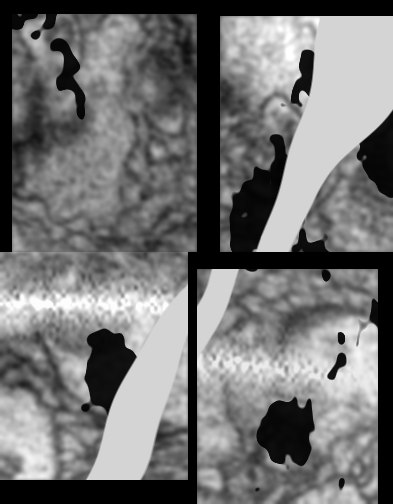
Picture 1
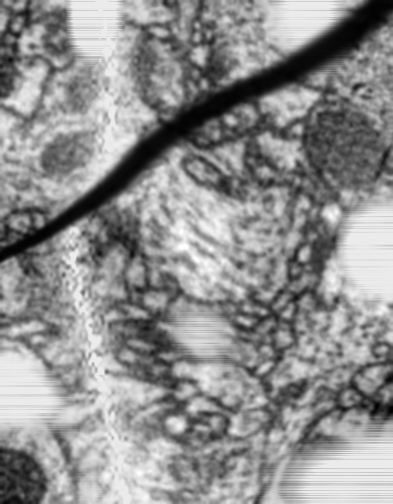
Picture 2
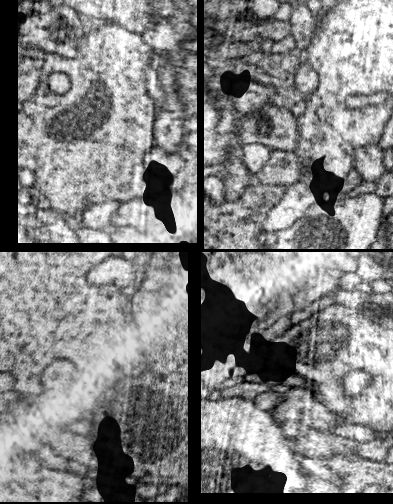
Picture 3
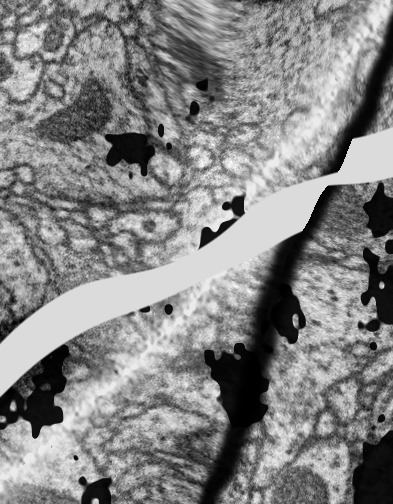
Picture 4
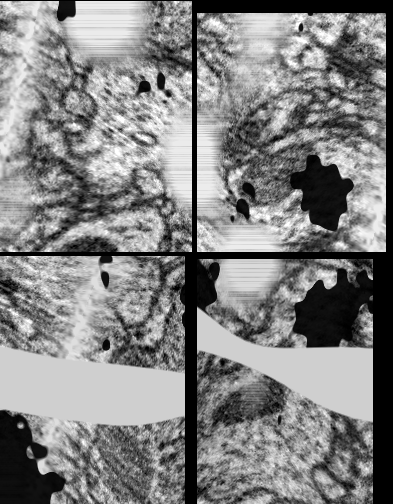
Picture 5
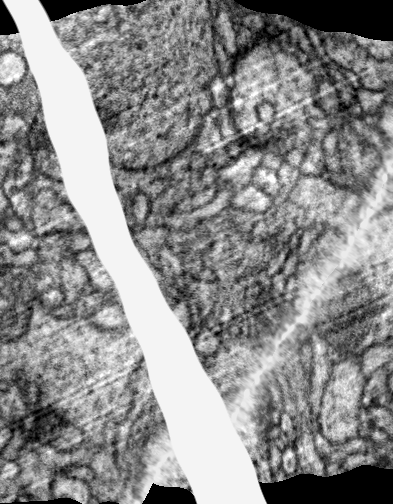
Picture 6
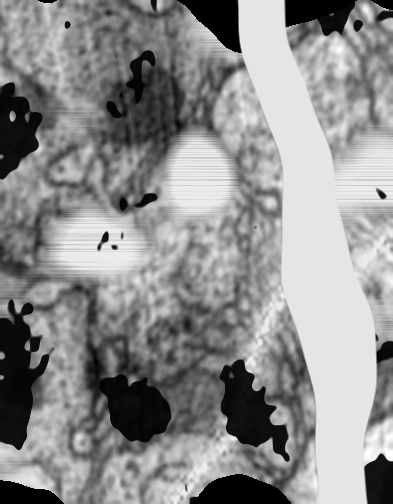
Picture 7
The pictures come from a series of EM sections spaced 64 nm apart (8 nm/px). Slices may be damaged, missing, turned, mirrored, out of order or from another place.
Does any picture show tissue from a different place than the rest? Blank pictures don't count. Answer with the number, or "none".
none

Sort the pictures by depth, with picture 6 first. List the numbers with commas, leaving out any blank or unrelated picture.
6, 1, 5, 3, 4, 2, 7

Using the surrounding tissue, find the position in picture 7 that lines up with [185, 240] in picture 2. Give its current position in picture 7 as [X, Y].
[198, 265]

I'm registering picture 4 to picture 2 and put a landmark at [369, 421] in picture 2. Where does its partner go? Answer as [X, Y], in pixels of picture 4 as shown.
[348, 456]

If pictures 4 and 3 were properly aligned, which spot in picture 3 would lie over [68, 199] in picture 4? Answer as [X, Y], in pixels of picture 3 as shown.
[73, 205]

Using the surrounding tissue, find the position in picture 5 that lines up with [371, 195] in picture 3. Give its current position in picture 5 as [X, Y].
[155, 211]

